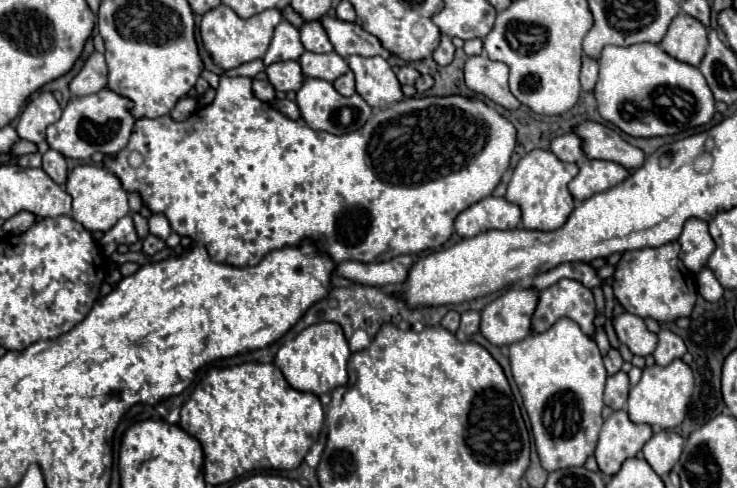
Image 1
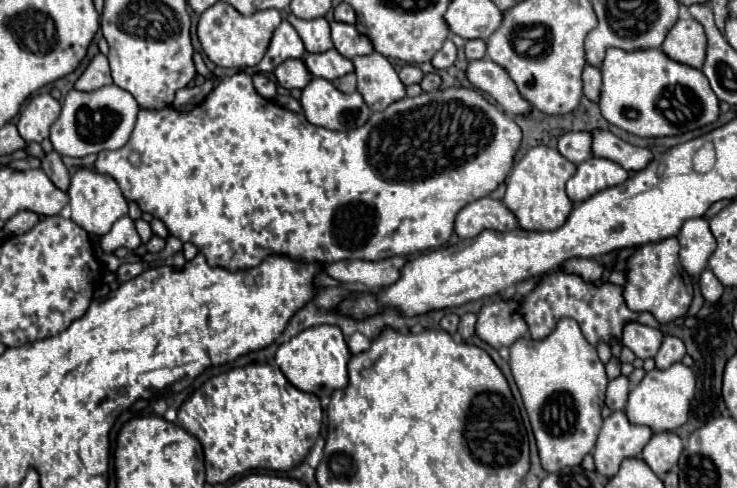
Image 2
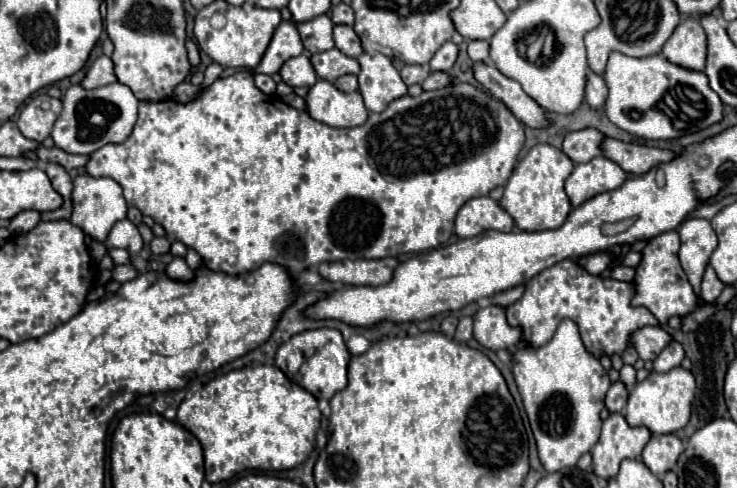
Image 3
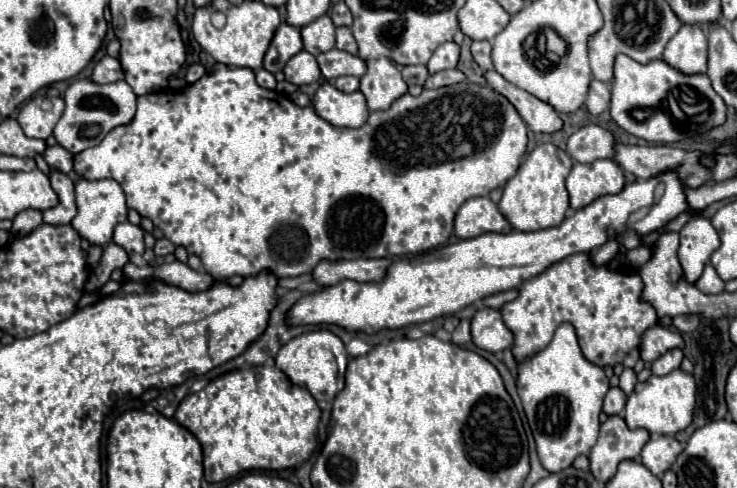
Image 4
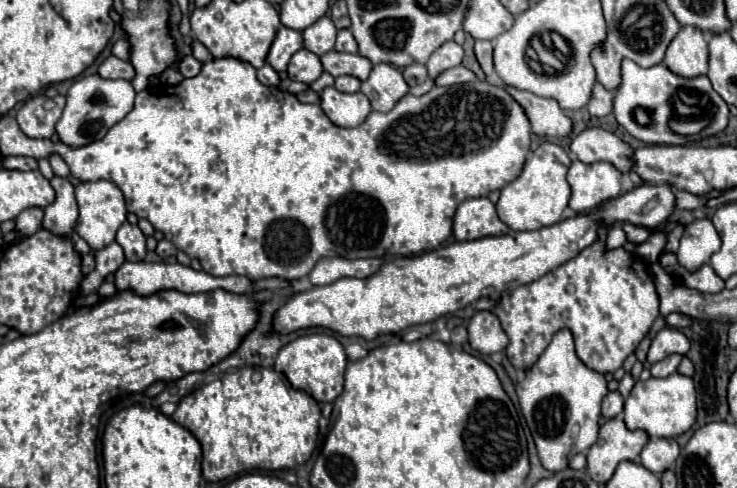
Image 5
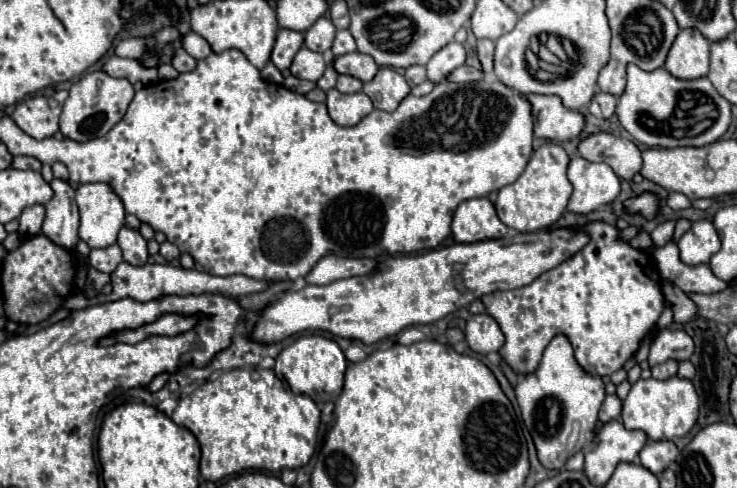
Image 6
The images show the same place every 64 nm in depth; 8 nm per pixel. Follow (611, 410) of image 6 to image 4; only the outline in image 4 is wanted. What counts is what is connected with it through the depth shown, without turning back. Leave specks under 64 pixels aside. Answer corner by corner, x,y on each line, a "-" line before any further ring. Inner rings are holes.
610,388
606,398
604,398
604,412
608,416
612,414
622,414
626,406
626,394
620,388

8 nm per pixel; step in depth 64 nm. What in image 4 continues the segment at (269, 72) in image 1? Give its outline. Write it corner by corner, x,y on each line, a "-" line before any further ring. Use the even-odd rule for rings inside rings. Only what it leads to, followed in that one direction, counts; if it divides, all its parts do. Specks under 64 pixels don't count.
302,50
288,60
288,64
284,66
284,76
288,82
302,86
302,84
318,82
322,74
316,64
316,58
312,54
308,54
306,50

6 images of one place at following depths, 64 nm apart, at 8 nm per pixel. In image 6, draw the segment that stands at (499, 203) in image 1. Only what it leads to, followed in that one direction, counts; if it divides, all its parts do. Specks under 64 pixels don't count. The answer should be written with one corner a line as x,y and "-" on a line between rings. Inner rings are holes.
488,198
462,202
454,212
452,236
456,242
478,242
506,236
508,228
496,216
494,204

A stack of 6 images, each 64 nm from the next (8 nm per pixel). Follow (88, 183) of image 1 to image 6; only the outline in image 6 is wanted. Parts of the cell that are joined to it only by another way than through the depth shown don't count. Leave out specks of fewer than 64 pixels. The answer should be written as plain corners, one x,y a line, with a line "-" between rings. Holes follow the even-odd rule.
104,182
80,184
76,190
80,208
80,238
90,248
116,244
118,230
124,226
126,212
120,196

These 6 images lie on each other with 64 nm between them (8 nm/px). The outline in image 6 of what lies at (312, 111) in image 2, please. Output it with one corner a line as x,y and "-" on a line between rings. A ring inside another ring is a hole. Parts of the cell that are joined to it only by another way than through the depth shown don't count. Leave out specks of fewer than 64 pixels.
336,88
326,92
326,108
330,118
340,126
356,126
372,112
372,102
364,92
342,94

